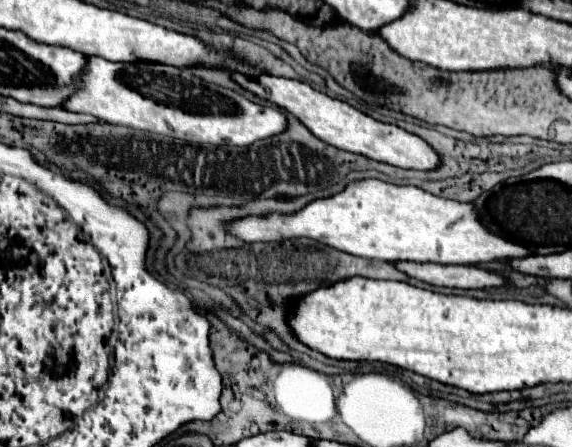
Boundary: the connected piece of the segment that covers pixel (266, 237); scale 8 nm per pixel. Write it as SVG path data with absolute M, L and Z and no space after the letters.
M379 179L351 181L341 193L315 199L295 213L247 215L225 223L227 233L245 243L271 243L285 239L307 237L333 249L379 261L417 261L443 265L475 265L485 261L505 261L525 257L531 251L515 245L479 225L475 209L469 203L459 203L435 197L413 185L393 185Z

